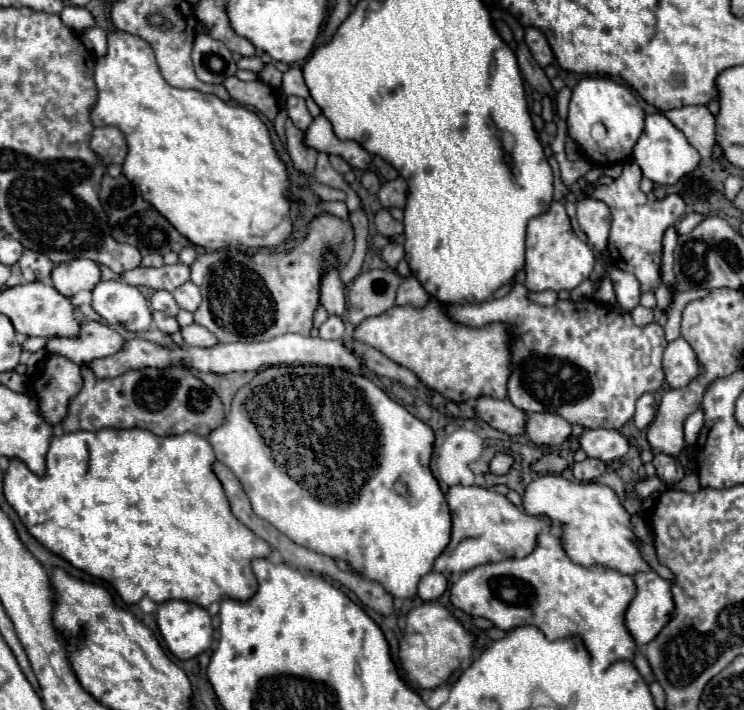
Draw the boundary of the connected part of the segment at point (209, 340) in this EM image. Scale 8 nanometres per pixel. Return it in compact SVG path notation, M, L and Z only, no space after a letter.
M190 324L182 328L182 336L184 336L186 346L214 346L218 342L216 336L200 324Z

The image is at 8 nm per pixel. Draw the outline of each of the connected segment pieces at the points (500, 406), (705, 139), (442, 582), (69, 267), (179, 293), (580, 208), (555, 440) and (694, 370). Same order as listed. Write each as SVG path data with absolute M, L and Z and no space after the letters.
M480 396L476 400L474 412L480 420L484 420L486 424L490 424L500 432L506 432L510 436L524 434L524 412L518 410L508 398L498 400L498 398Z
M684 106L664 110L664 116L684 132L688 142L700 152L704 160L710 158L714 148L714 116L706 106Z
M430 572L428 576L424 576L418 584L418 596L424 600L424 602L434 602L436 598L440 598L446 590L446 578L444 574L440 572Z
M76 258L68 264L54 266L50 282L60 294L74 296L80 290L92 290L100 282L100 268L92 260Z
M184 282L184 284L182 284L180 288L176 288L172 294L174 294L178 306L184 308L184 310L188 310L188 312L194 312L194 310L200 306L200 300L202 300L200 288L198 288L194 282Z
M582 198L576 204L576 218L580 228L586 232L592 248L596 252L604 252L612 222L608 206L596 198Z
M540 412L540 414L526 414L526 436L534 444L548 444L558 446L562 444L572 432L572 426L558 414Z
M678 338L666 346L664 374L670 388L686 388L692 380L696 380L696 376L700 376L700 372L702 368L696 360L696 352L684 338Z

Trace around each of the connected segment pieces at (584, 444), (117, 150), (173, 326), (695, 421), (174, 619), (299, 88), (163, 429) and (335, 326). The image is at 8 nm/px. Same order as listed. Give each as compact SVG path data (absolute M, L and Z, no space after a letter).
M586 428L580 434L580 448L590 458L608 462L608 460L618 460L628 452L628 440L616 430Z
M102 126L94 128L92 138L90 138L90 148L102 158L106 166L110 164L122 164L126 158L126 140L122 132L114 126Z
M156 310L152 312L152 316L154 316L154 324L156 324L156 328L160 328L162 332L172 334L172 332L180 330L180 326L178 326L176 318L170 318L170 316L166 316L164 312L156 312Z
M694 412L694 414L688 416L688 420L684 422L686 444L694 444L696 442L696 436L698 436L702 424L704 424L704 412Z
M166 600L158 604L156 622L166 646L180 660L194 658L212 644L212 618L198 604Z
M290 68L284 78L282 78L282 92L286 96L294 94L294 96L300 96L300 98L308 98L308 88L304 84L304 78L302 78L302 70L300 68Z
M84 366L82 376L84 376L84 388L70 402L68 416L62 422L64 432L102 430L102 428L114 428L114 430L144 428L156 436L196 432L206 438L214 426L220 426L224 422L224 408L218 396L186 368L164 368L164 370L144 368L144 370L126 372L118 378L98 380L94 378L92 370Z
M330 316L320 326L320 338L324 340L342 340L342 336L344 336L344 322L338 316Z

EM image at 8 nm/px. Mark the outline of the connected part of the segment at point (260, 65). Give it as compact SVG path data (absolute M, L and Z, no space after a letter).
M240 58L240 60L236 62L236 66L242 68L242 70L252 70L252 72L256 72L256 74L260 74L260 72L264 70L264 62L262 62L260 58Z

